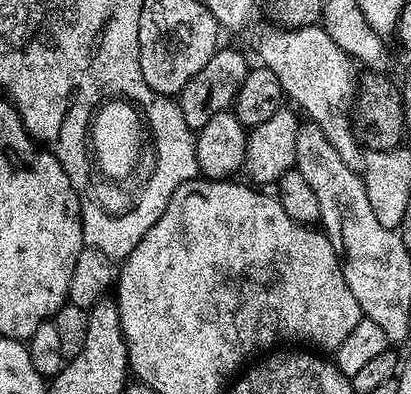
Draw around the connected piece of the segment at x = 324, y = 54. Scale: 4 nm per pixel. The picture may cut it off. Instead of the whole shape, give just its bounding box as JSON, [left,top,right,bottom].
[259,24,362,169]

